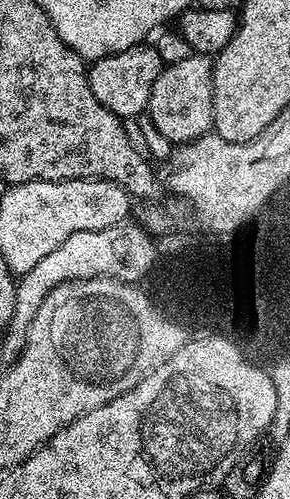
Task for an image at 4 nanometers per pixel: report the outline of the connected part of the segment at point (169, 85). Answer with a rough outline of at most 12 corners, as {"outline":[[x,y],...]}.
{"outline":[[211,57],[166,64],[146,112],[171,145],[214,127]]}

